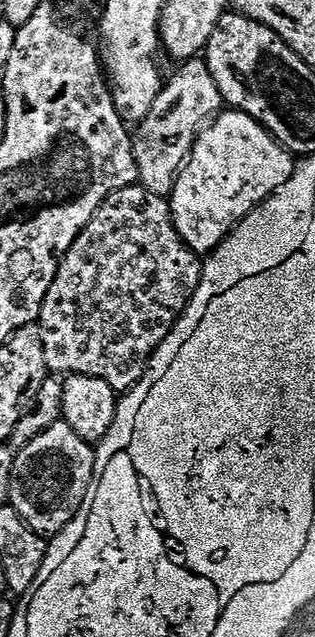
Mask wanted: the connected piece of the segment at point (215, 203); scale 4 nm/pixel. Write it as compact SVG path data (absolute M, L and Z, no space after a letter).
M224 110L203 129L203 133L197 138L197 142L193 146L191 155L188 156L186 164L179 171L179 177L175 180L175 188L169 197L169 217L173 223L173 231L179 235L180 240L187 245L188 249L195 254L210 254L214 252L215 247L227 237L231 231L238 226L253 209L258 208L261 204L266 204L272 196L274 196L280 188L283 188L289 182L290 176L294 173L297 160L292 153L283 147L282 143L268 131L262 123L253 119L249 113L236 110Z

